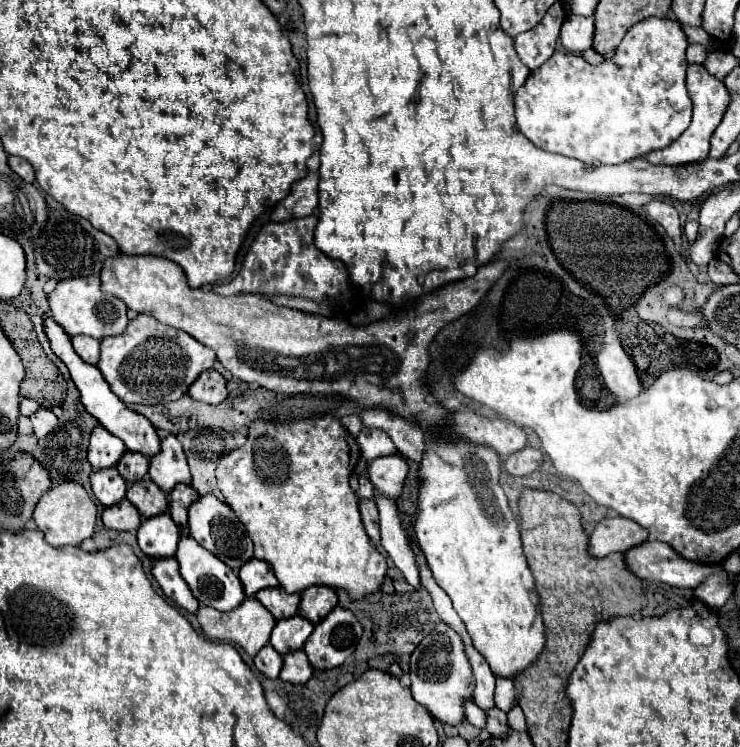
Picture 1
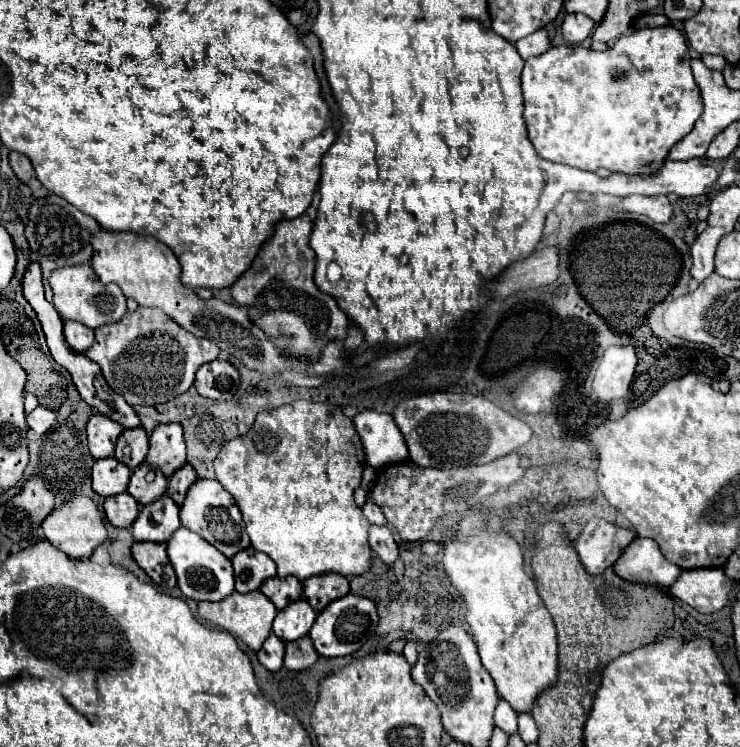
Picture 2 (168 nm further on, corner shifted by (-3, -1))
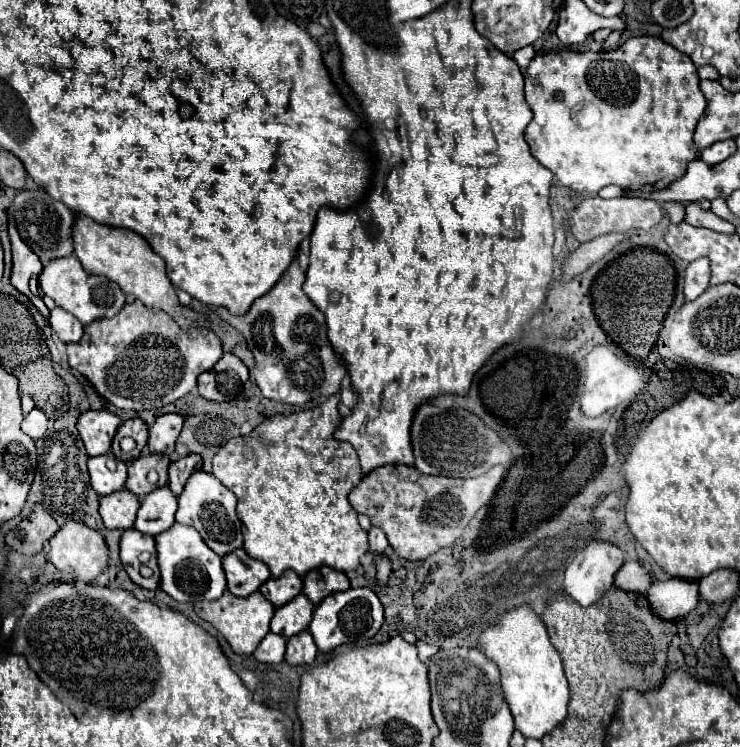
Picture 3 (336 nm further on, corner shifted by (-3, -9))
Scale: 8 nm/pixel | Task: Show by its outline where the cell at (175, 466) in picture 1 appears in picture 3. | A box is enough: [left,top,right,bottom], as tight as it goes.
[149,413,183,459]

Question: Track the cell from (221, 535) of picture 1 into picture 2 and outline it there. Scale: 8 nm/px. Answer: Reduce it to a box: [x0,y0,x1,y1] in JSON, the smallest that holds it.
[179,479,249,559]

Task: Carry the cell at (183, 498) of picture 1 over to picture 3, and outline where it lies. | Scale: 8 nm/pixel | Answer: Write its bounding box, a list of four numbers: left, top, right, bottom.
[169,455,201,495]

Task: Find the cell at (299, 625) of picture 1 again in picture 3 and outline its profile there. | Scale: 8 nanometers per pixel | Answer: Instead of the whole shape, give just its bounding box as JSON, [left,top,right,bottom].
[271,595,313,639]

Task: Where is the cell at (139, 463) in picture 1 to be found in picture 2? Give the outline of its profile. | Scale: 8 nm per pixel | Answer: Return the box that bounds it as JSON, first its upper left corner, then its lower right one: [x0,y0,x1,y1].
[115,427,149,469]

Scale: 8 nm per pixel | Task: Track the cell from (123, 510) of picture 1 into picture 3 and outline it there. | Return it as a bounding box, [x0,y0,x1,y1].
[99,489,139,529]

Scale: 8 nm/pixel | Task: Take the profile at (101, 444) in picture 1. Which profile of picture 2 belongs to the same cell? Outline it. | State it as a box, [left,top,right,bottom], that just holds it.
[87,415,123,459]

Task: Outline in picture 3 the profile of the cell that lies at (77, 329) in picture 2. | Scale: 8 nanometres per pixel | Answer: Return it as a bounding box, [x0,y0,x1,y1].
[49,307,83,343]

